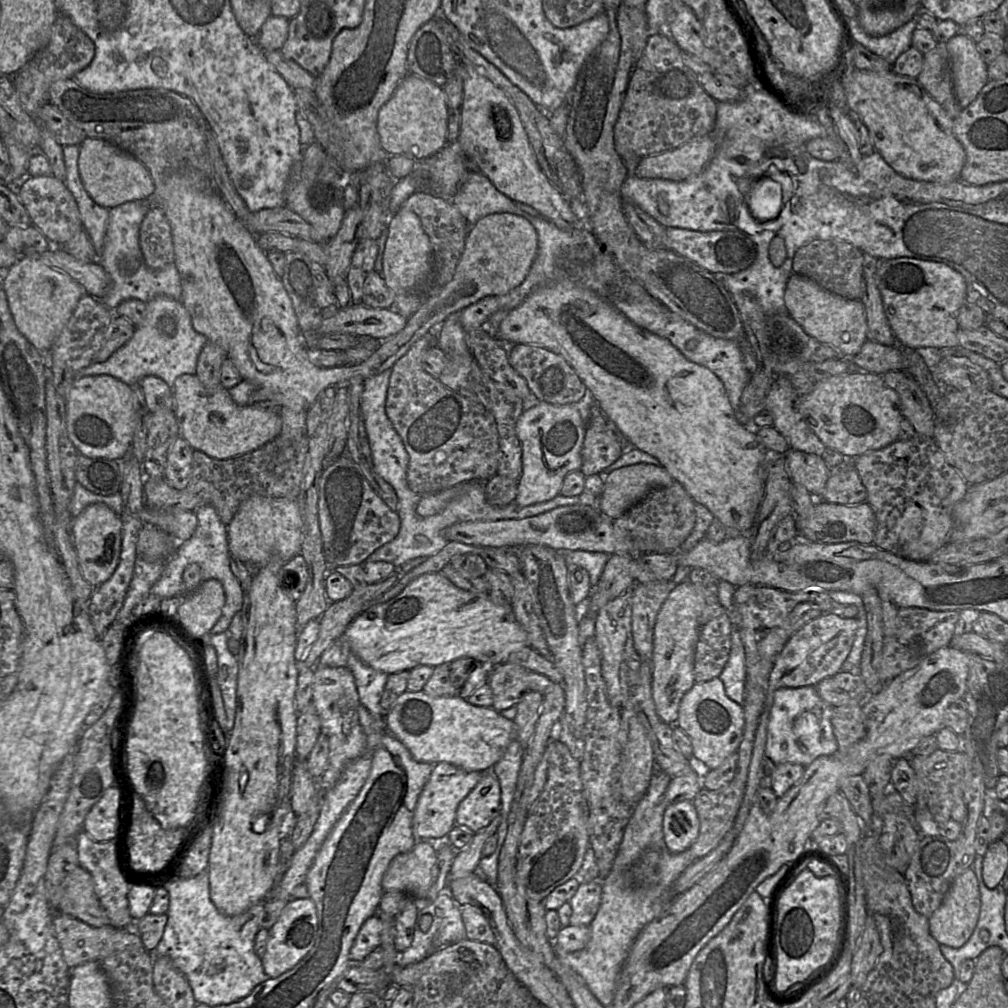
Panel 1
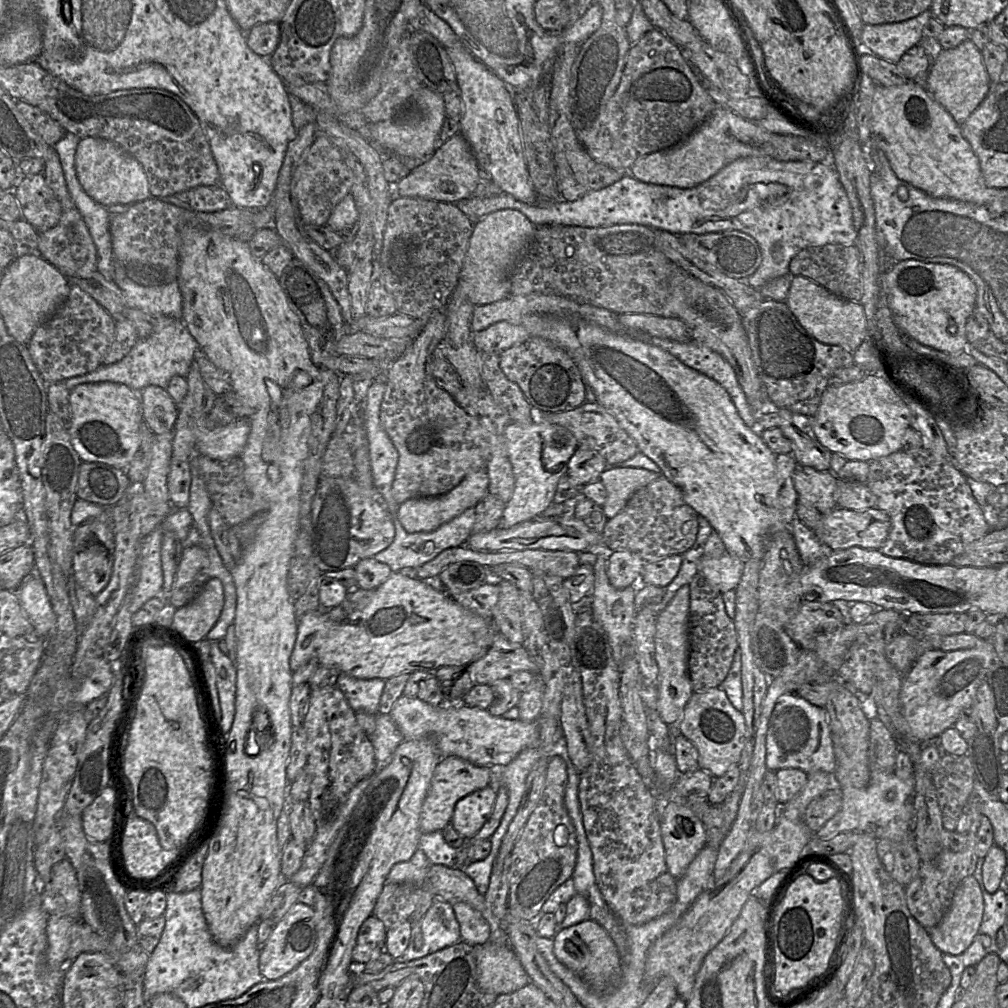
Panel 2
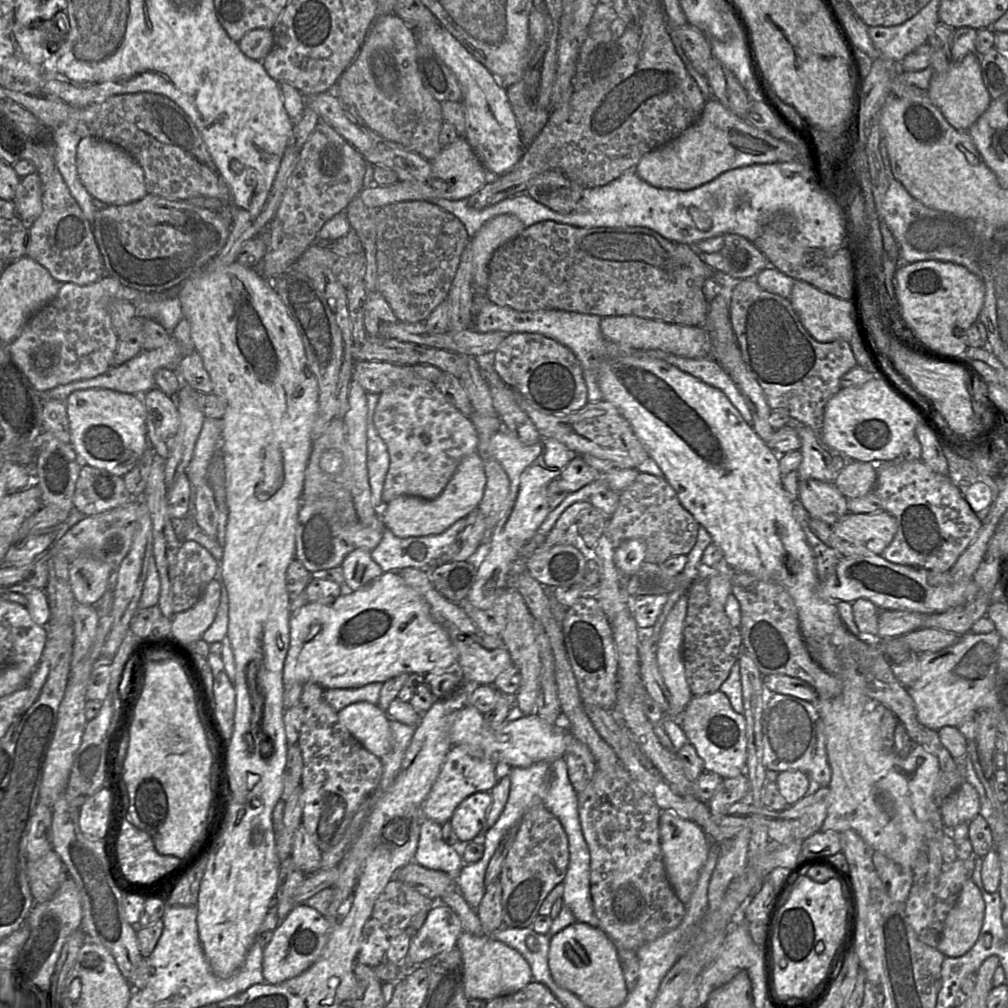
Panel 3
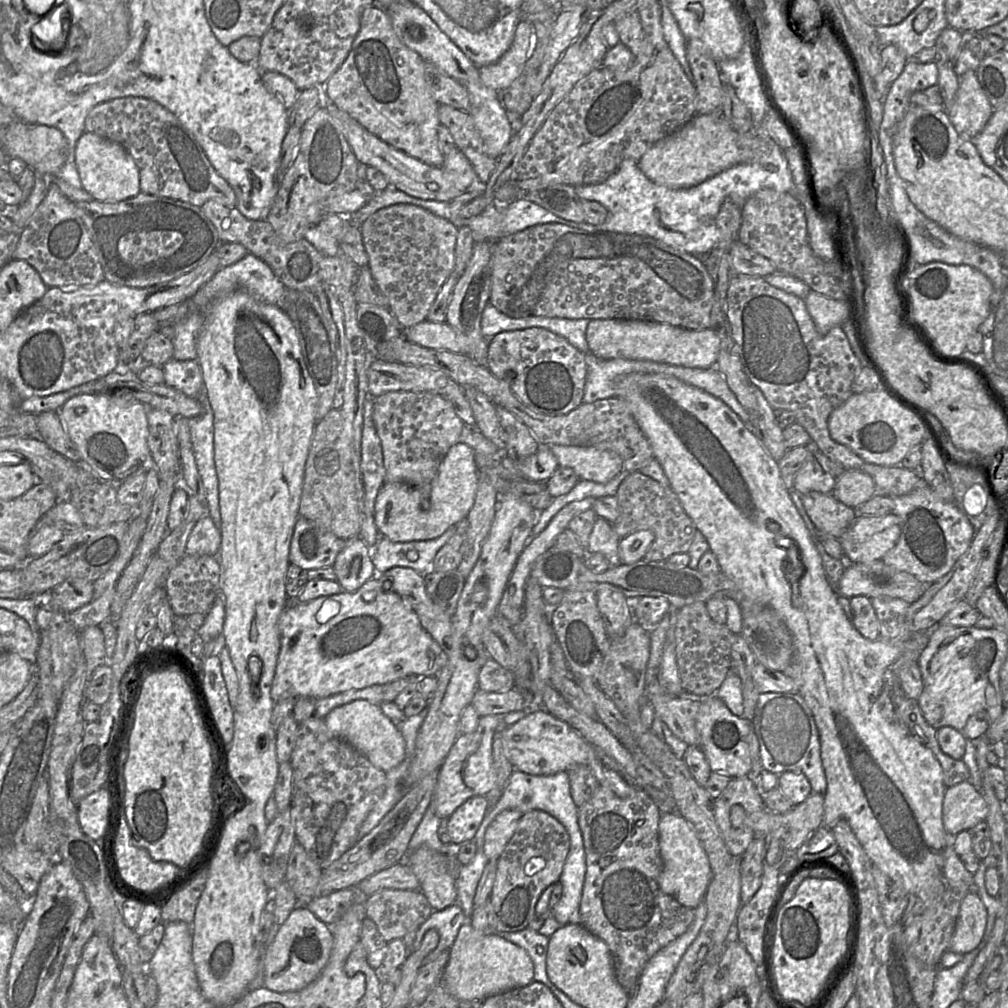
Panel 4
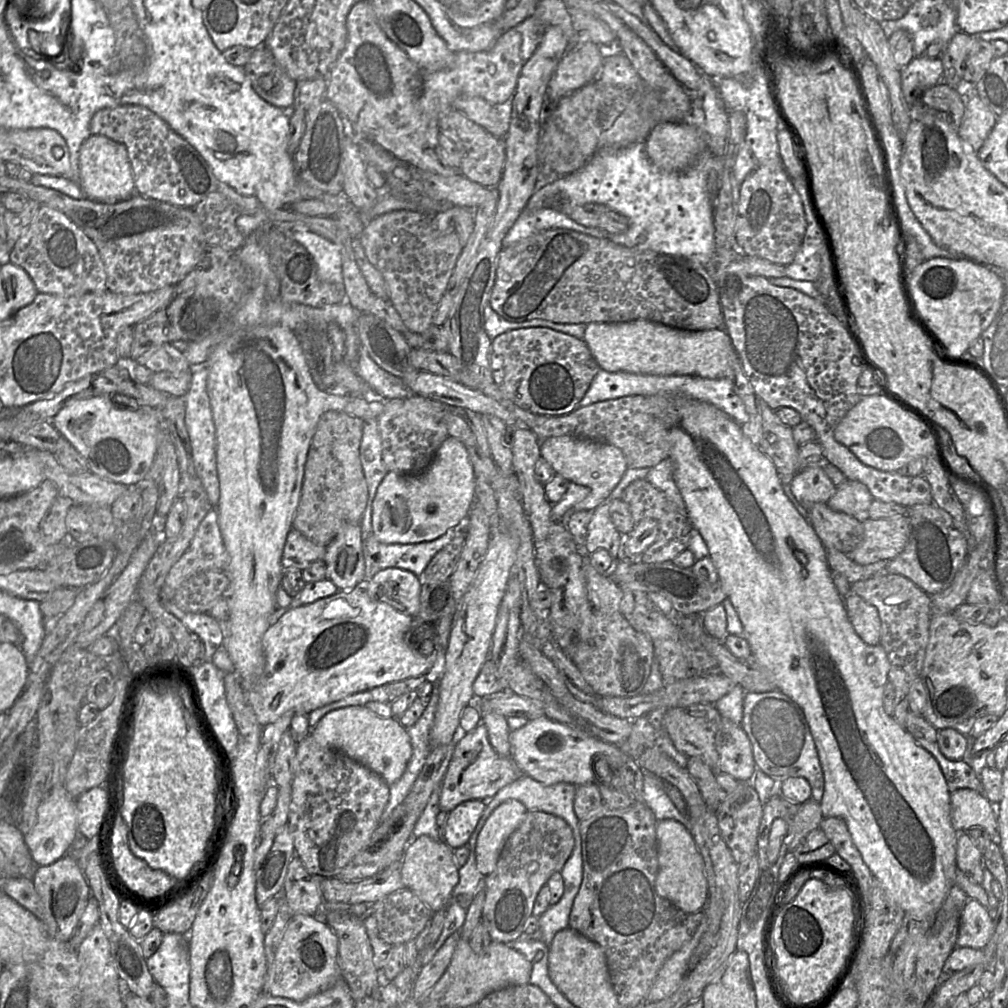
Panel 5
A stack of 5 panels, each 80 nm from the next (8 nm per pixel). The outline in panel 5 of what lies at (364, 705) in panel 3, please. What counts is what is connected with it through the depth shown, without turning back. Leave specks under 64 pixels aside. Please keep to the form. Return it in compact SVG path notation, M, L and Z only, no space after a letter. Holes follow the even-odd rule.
M350 706L329 712L310 729L315 741L364 765L391 785L404 773L412 755L410 737L397 718L382 718L365 706Z

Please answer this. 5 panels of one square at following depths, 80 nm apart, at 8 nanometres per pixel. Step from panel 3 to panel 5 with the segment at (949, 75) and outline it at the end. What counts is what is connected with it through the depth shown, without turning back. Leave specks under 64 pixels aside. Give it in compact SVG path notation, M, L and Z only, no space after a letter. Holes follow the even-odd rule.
M978 94L966 97L965 111L958 135L978 153L997 122L997 116Z

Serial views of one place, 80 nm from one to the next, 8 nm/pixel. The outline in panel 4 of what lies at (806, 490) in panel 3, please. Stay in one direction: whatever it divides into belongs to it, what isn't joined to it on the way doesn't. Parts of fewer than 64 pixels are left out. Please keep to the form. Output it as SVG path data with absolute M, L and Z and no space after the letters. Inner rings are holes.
M811 491L802 495L801 501L818 534L839 539L856 519L854 508L838 501L832 493Z

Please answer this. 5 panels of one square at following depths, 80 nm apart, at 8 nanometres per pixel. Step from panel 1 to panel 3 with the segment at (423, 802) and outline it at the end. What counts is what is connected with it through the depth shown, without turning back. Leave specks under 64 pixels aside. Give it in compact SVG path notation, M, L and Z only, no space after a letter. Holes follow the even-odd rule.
M457 745L449 750L429 795L422 805L424 819L443 825L451 819L455 809L464 799L476 792L491 792L495 786L495 762L474 757L468 753L469 749L468 746Z

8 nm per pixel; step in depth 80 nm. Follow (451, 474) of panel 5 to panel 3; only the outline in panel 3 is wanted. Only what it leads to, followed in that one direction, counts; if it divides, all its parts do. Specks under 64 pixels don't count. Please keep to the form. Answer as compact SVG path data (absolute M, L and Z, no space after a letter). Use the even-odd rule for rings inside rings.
M475 452L462 459L439 496L430 500L417 496L399 496L378 509L380 510L379 517L385 529L398 538L437 535L443 533L457 520L468 516L478 507L485 485L486 475L482 459L478 452Z

